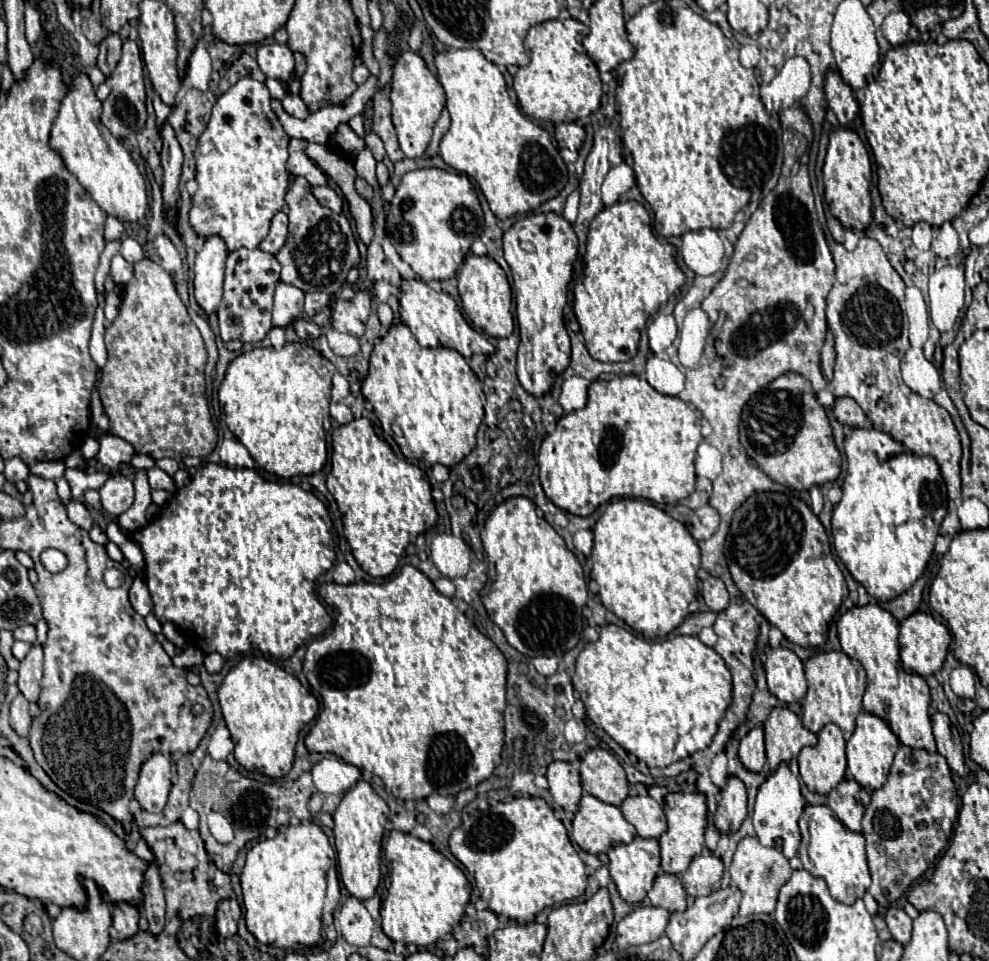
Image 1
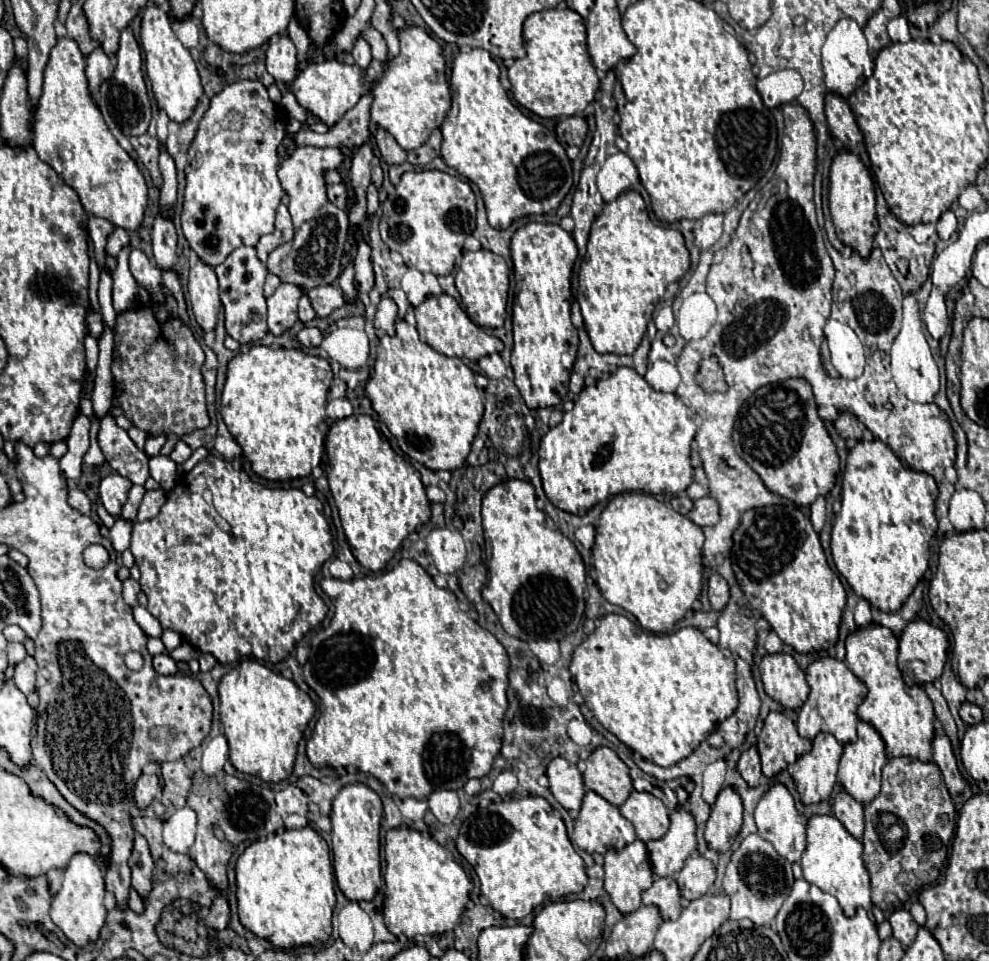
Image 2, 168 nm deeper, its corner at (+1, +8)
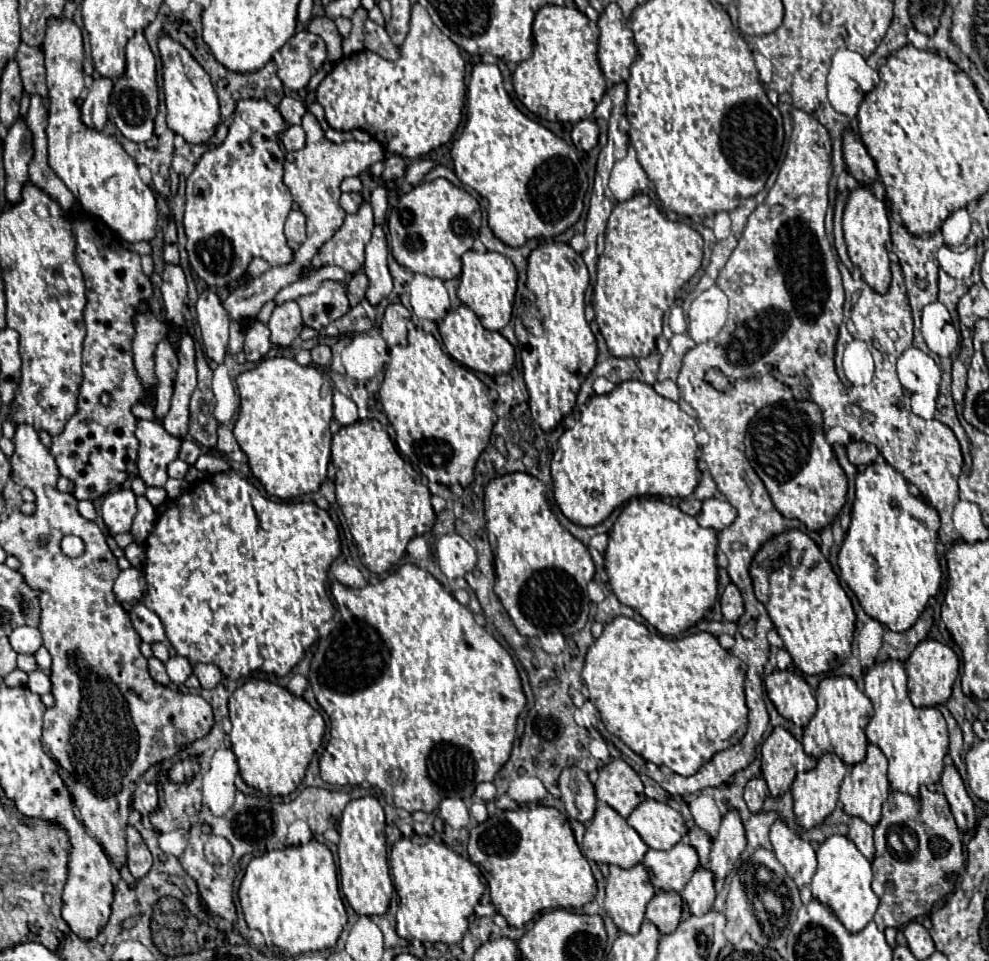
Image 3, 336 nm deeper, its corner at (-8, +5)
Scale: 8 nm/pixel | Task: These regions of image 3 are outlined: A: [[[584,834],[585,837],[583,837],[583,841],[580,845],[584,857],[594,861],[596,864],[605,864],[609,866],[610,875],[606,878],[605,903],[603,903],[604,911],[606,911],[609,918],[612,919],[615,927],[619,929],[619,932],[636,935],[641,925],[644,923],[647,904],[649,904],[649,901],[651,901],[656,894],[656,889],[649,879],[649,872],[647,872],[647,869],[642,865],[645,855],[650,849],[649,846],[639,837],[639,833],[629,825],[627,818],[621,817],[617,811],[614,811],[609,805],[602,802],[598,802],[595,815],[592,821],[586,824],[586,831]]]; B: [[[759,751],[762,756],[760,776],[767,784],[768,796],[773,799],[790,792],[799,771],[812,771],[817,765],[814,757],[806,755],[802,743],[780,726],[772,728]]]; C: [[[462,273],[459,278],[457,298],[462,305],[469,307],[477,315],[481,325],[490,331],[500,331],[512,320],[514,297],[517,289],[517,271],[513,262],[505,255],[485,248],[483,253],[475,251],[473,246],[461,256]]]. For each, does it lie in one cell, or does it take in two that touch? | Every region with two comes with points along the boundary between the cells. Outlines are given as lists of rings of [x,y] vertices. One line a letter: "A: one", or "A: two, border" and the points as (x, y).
A: two, border (641, 864), (635, 864), (628, 868), (615, 865), (609, 866)
B: one
C: one

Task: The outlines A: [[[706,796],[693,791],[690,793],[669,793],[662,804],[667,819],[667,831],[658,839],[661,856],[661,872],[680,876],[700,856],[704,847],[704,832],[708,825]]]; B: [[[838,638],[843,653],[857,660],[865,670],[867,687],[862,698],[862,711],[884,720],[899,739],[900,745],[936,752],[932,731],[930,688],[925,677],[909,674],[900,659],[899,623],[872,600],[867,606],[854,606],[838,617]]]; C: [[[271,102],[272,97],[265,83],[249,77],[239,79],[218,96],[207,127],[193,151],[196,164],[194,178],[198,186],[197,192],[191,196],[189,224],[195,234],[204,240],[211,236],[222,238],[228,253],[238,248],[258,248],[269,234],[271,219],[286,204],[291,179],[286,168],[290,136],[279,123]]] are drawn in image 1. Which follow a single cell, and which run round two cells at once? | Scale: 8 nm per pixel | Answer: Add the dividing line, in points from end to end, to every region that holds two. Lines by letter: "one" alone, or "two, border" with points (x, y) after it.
A: one
B: one
C: one

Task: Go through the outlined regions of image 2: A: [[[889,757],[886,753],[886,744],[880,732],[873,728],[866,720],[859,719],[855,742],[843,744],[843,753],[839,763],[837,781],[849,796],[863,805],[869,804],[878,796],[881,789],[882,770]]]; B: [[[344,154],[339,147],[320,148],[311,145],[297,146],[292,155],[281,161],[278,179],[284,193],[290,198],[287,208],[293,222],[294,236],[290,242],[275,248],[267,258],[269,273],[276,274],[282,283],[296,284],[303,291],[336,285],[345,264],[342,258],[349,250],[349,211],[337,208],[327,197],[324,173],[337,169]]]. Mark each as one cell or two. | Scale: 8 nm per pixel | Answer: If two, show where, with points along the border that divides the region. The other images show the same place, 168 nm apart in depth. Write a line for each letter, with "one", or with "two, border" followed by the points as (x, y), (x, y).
A: one
B: one

